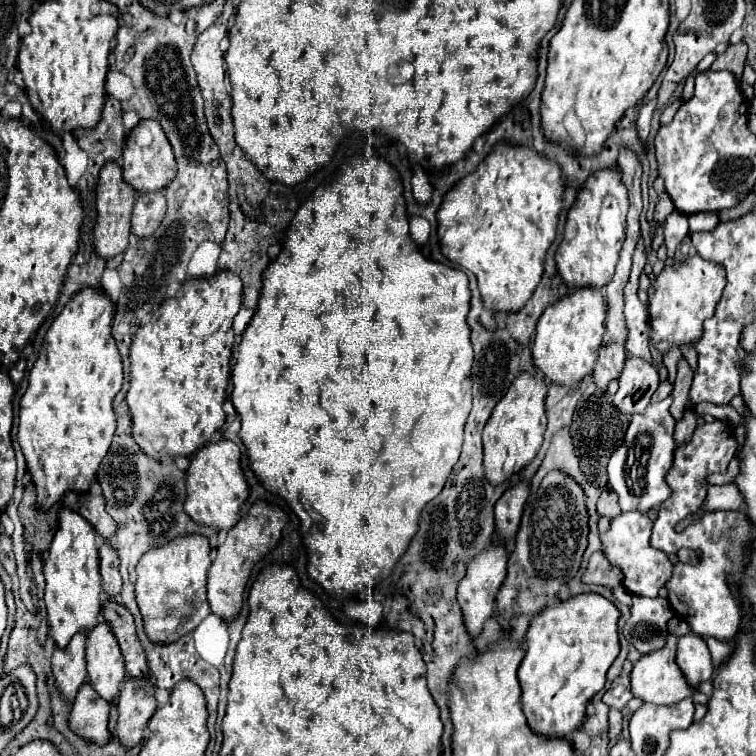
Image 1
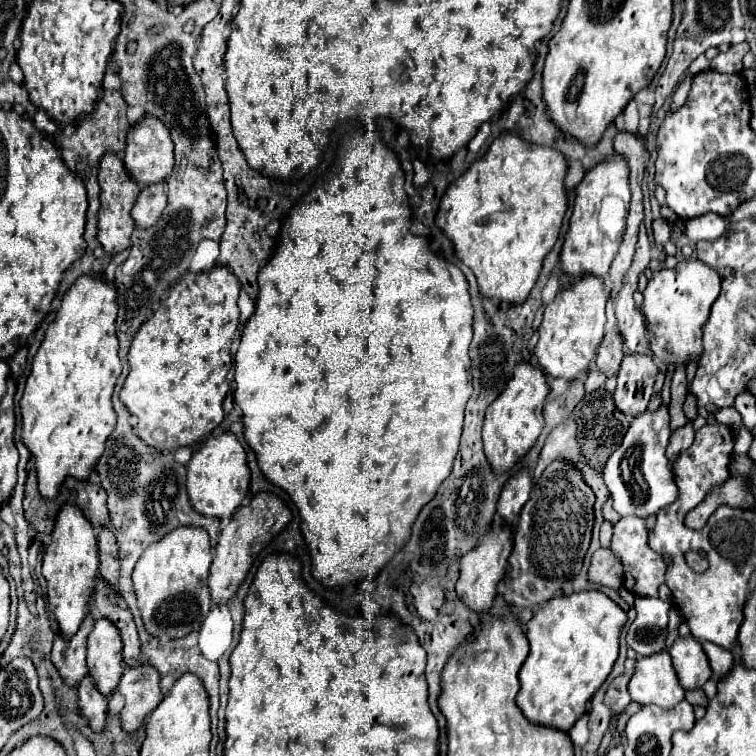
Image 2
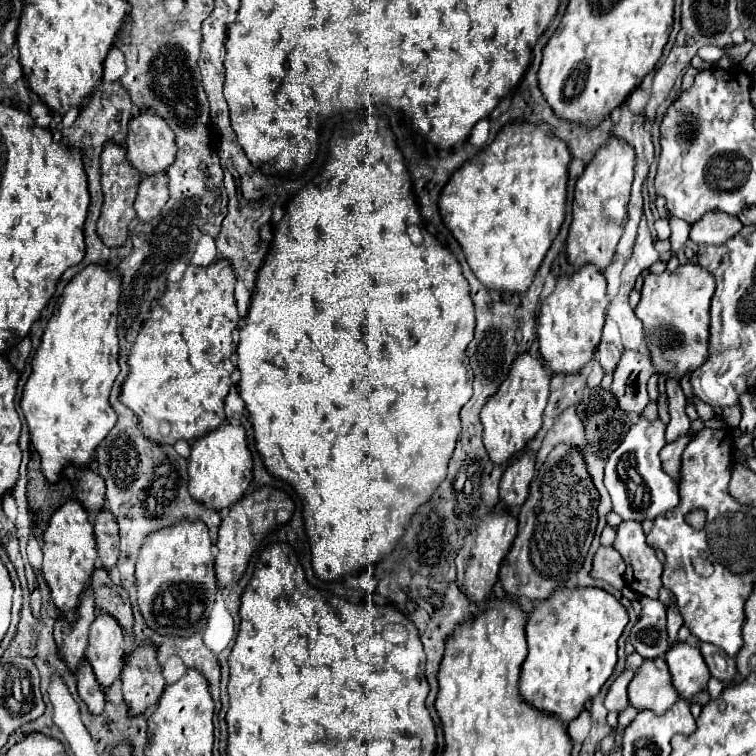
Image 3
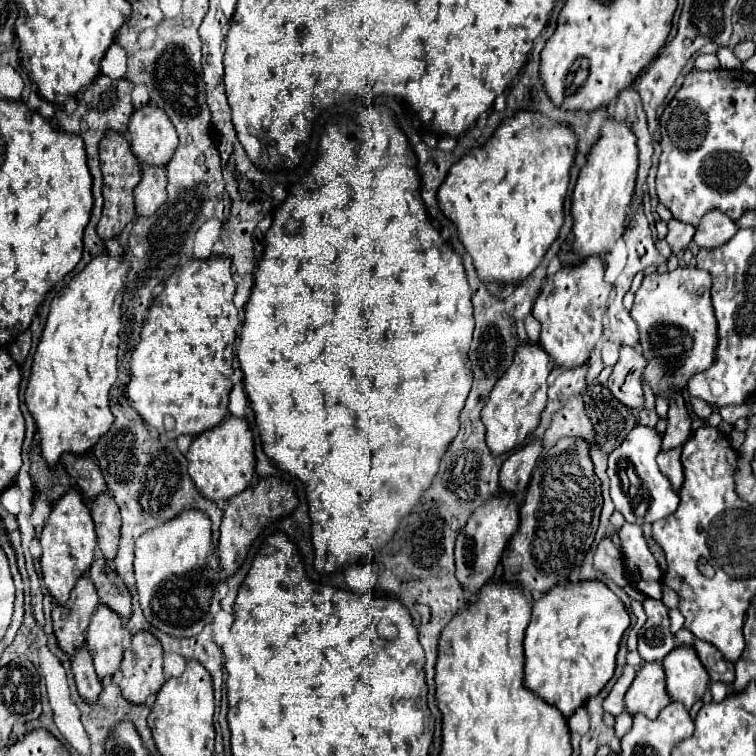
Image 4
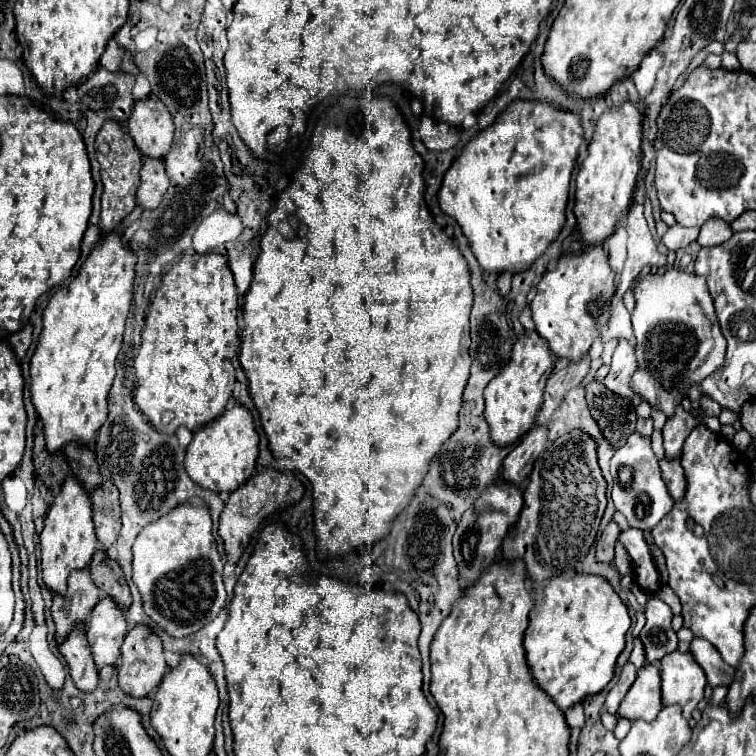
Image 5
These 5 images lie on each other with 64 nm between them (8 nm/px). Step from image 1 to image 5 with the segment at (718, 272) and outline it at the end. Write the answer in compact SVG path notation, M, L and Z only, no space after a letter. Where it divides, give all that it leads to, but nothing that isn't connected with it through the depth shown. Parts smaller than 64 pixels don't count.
M668 268L666 274L662 276L648 274L638 282L634 296L636 296L636 308L632 312L632 324L636 336L638 370L634 372L630 386L640 400L646 400L652 406L654 412L660 410L666 414L666 418L670 418L676 406L680 406L680 402L686 398L690 386L700 384L706 376L710 376L714 370L722 366L726 356L726 340L714 316L714 304L708 294L706 282L700 276L674 268Z

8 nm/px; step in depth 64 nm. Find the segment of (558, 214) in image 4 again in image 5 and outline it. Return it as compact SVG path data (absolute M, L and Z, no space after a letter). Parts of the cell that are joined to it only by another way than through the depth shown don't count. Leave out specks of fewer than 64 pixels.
M514 100L492 126L480 130L464 146L444 176L438 202L442 212L452 216L466 232L482 270L496 274L504 270L522 272L556 240L566 222L570 178L582 142L584 130L578 114L556 108L546 100Z

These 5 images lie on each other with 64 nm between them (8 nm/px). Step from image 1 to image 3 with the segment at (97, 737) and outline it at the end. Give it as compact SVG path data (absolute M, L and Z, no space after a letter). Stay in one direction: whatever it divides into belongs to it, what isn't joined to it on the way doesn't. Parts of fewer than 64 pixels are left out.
M84 658L76 670L76 678L78 678L78 694L84 700L84 704L88 706L88 710L92 714L100 714L104 710L104 690L100 688L88 660Z

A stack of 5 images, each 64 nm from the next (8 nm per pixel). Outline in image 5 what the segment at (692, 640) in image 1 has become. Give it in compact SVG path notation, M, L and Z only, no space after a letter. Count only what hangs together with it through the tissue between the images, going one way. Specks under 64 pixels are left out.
M672 652L660 660L662 706L678 704L686 720L692 718L696 704L704 698L706 676L688 652Z

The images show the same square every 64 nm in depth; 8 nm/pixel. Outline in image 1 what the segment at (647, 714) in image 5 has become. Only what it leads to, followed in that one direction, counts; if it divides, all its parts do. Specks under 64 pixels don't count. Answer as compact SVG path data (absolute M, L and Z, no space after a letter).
M676 634L668 636L666 648L650 652L634 662L632 670L632 694L642 702L672 706L690 694L688 682L676 668Z

